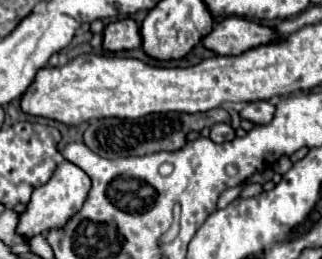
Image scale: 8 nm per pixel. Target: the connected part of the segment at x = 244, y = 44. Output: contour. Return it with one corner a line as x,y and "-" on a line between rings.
225,17
201,39
201,45
213,53
217,51
217,55
235,55
251,49
251,45
259,45
259,41
275,41
275,37
277,33
269,27
243,17

